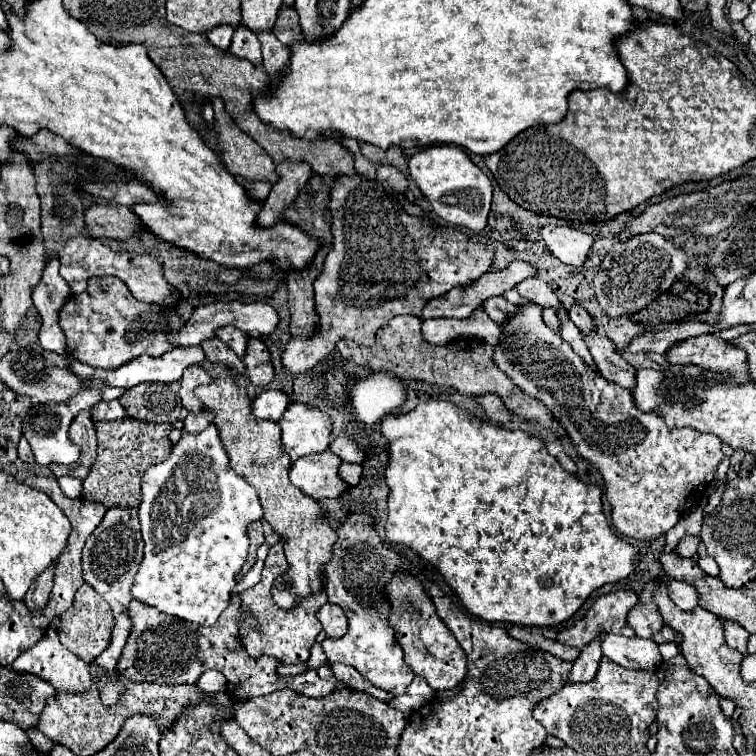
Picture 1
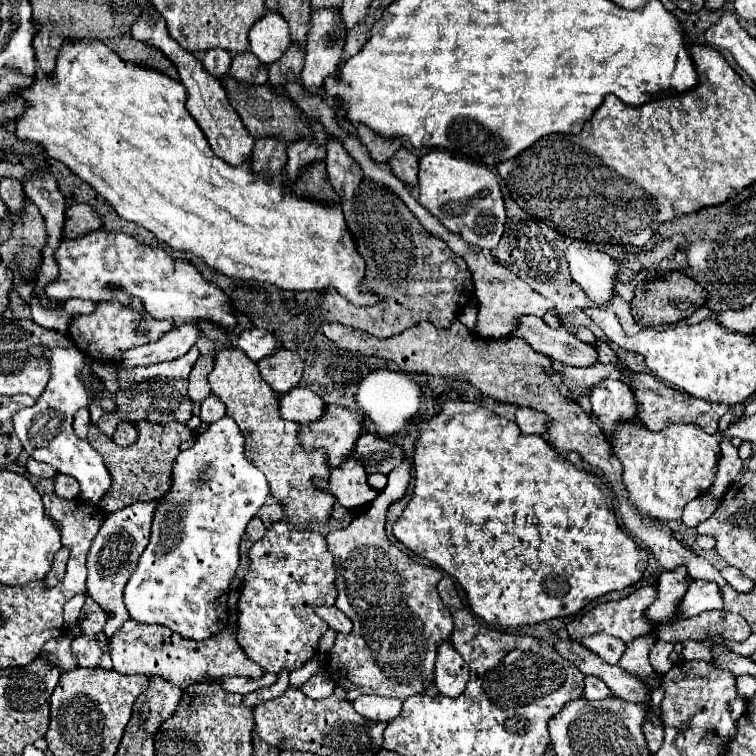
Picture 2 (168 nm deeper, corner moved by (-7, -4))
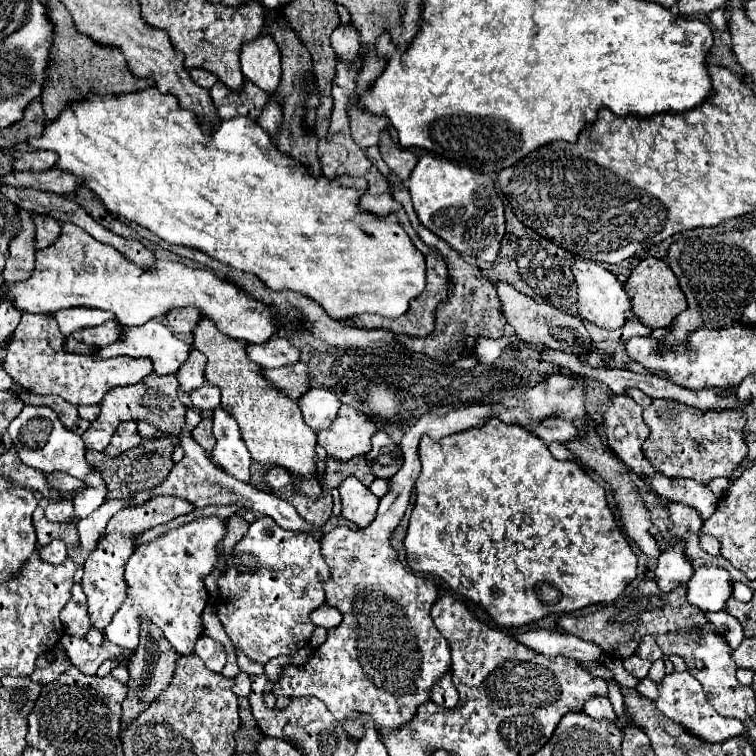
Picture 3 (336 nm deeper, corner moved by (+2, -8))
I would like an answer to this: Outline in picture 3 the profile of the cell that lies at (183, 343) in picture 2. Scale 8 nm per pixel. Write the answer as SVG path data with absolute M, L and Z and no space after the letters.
M22 313L22 321L14 331L12 343L6 349L4 369L18 385L38 395L60 395L72 405L96 405L102 401L104 393L120 387L134 385L152 373L152 363L148 359L132 357L112 357L94 359L86 355L66 353L66 335L58 329L52 315L32 315Z

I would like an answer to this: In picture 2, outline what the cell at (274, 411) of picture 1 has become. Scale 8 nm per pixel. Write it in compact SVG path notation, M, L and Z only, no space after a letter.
M295 387L279 395L279 415L283 415L285 421L303 423L319 419L325 407L325 401L307 387Z

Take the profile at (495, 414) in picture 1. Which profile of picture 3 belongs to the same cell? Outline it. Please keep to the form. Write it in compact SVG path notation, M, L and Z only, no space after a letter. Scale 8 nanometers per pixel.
M560 417L544 419L538 427L532 429L532 433L546 443L552 443L552 441L568 443L568 441L574 441L578 437L578 429L574 427L574 423L560 419Z

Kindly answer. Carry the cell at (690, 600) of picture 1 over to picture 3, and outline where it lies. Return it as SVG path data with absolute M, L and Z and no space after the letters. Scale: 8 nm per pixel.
M702 565L688 581L688 601L702 611L720 611L732 597L732 579L724 567Z

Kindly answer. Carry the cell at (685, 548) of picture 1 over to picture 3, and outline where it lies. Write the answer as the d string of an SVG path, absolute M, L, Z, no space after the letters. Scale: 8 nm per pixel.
M702 535L702 537L700 537L700 547L702 547L702 551L706 551L708 555L714 555L714 557L720 555L720 545L718 545L716 537Z

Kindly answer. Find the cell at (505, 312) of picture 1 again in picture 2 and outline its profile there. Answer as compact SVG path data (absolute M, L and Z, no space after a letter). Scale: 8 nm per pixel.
M519 317L519 325L509 333L509 337L525 339L537 353L561 361L573 367L589 367L597 363L597 353L593 345L579 341L569 329L551 329L541 317Z

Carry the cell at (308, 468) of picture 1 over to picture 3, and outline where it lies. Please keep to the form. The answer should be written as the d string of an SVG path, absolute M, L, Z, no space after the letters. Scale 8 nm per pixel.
M348 477L340 485L342 497L342 517L352 521L356 527L366 527L374 521L378 511L378 497L372 495L368 487L364 487L356 477Z

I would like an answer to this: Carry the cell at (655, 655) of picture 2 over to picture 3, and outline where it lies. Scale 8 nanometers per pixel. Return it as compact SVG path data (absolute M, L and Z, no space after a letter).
M636 655L636 657L628 657L628 659L624 659L624 669L626 669L628 673L632 673L636 679L644 679L644 677L648 675L650 665L652 665L650 661L640 659L638 655Z

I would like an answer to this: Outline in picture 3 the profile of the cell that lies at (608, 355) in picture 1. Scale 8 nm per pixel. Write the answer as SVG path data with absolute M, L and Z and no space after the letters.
M654 399L654 403L644 409L644 423L650 427L650 437L642 449L654 469L668 477L686 477L706 485L714 477L730 477L748 455L742 433L746 413L742 409L706 413L672 399Z

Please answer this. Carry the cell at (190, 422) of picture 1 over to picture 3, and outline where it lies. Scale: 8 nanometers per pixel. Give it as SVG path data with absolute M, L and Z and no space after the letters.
M204 381L202 387L194 389L194 391L190 393L190 397L192 397L194 409L208 411L208 409L220 407L220 389L218 389L216 385L210 385L208 381Z

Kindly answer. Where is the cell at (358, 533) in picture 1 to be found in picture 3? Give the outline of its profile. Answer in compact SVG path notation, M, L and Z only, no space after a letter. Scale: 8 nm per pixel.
M550 375L546 381L530 389L526 399L505 397L496 405L470 405L464 409L454 409L446 415L424 413L400 441L404 465L394 477L390 477L390 493L380 499L378 515L372 525L364 529L350 529L344 525L322 535L322 555L330 567L330 577L326 583L322 583L326 603L340 609L342 623L328 631L326 643L316 649L306 665L296 671L294 665L282 667L280 679L274 683L272 693L276 697L292 699L304 695L318 697L328 705L328 711L342 723L342 729L352 739L364 737L363 721L352 718L352 713L370 715L378 735L394 733L406 725L406 721L412 721L418 705L430 701L430 689L450 671L452 663L450 647L430 617L430 609L438 599L436 581L432 577L410 573L390 545L390 535L408 509L410 493L420 473L420 437L428 435L430 439L438 441L470 427L482 427L490 417L496 415L496 409L500 406L503 407L498 411L498 417L504 423L518 423L522 427L526 427L530 421L542 421L550 415L574 421L576 417L586 415L584 399L586 395L580 383L564 375Z

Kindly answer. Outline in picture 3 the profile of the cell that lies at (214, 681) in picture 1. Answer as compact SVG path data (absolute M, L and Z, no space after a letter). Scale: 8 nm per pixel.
M238 673L234 677L234 687L232 691L238 695L238 697L248 697L250 695L250 677L246 673Z

